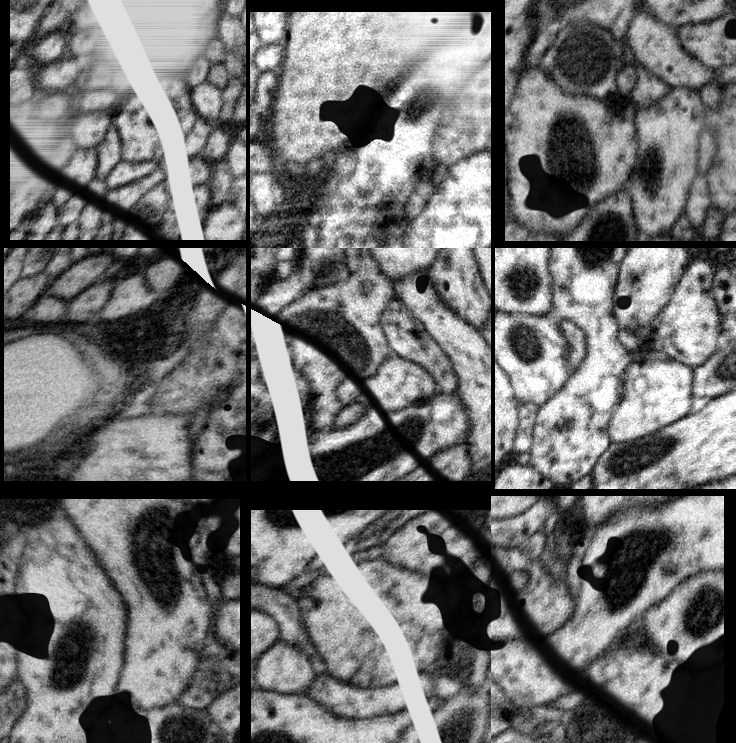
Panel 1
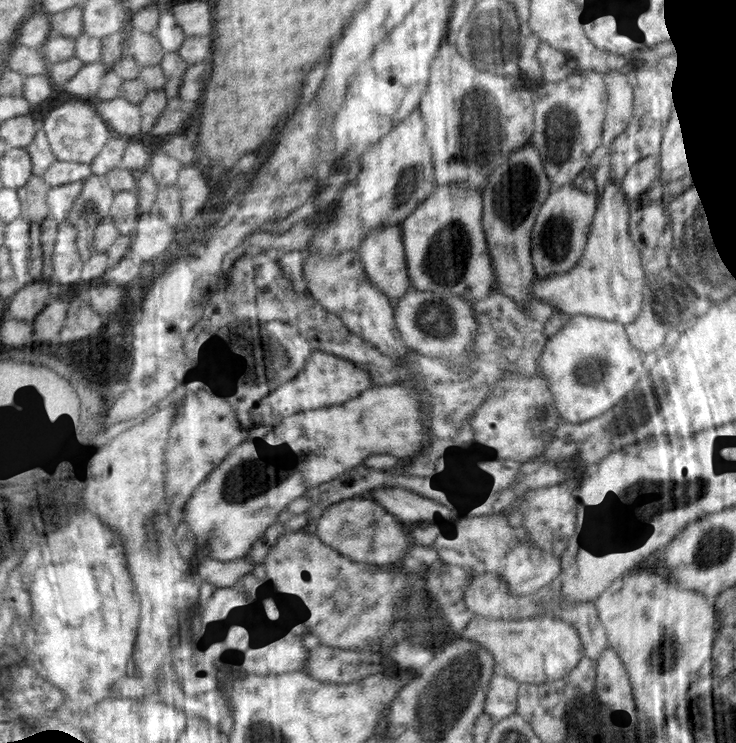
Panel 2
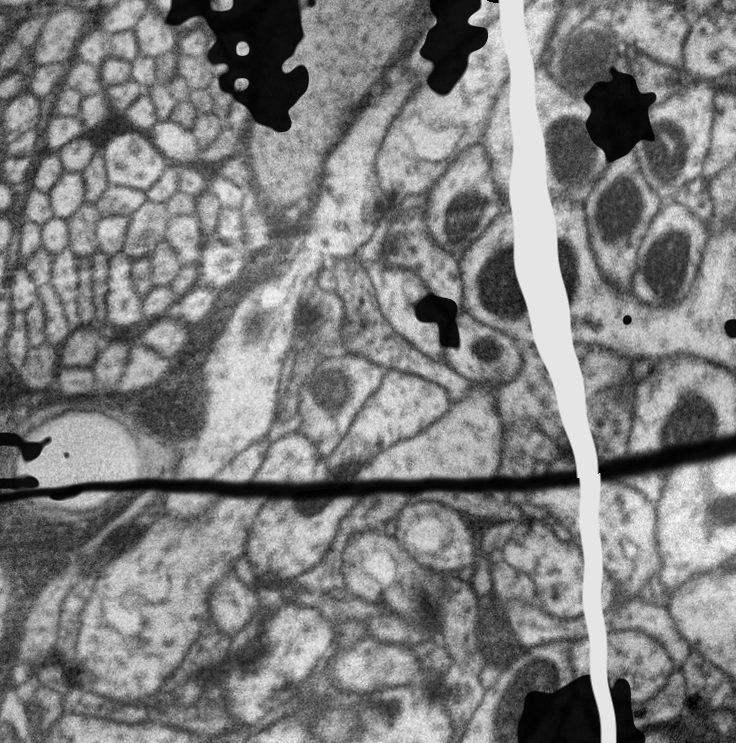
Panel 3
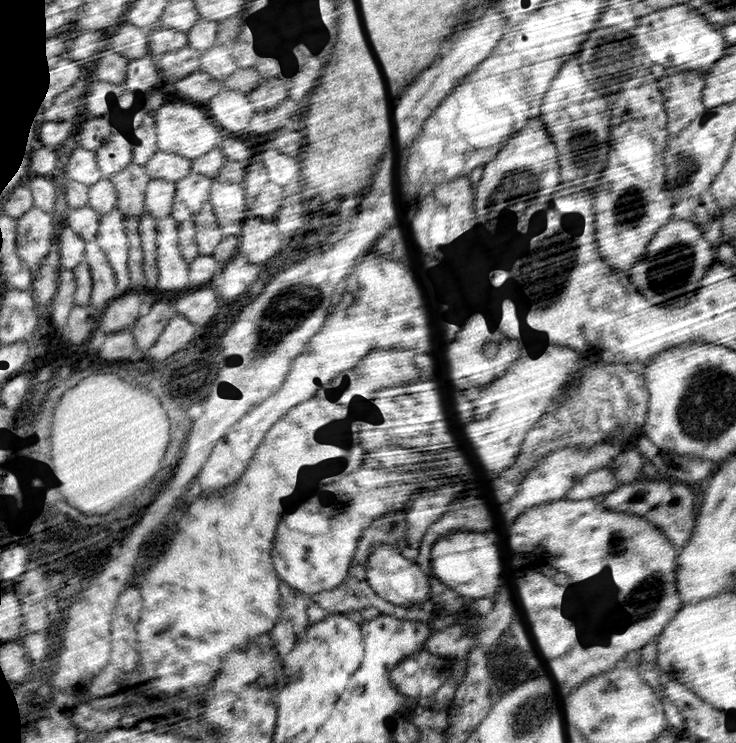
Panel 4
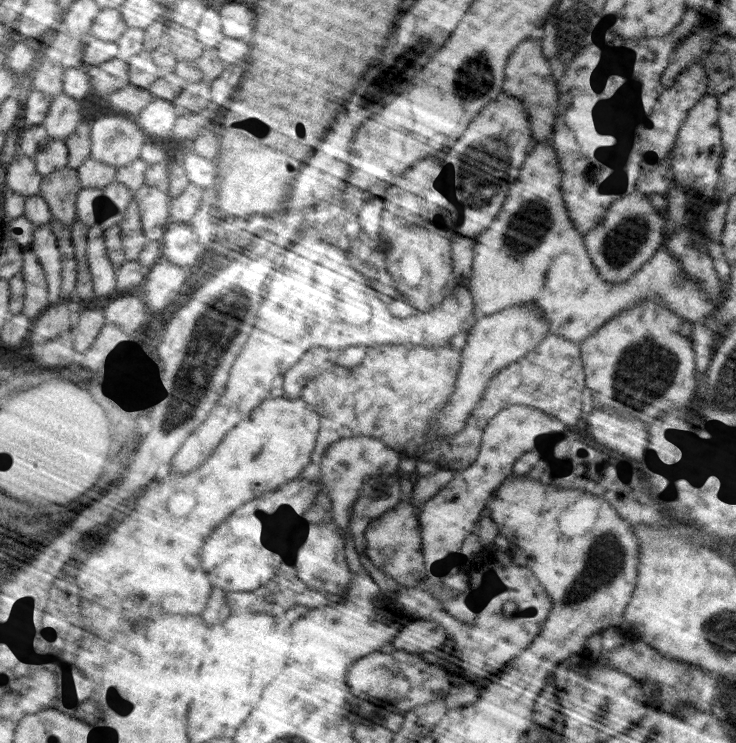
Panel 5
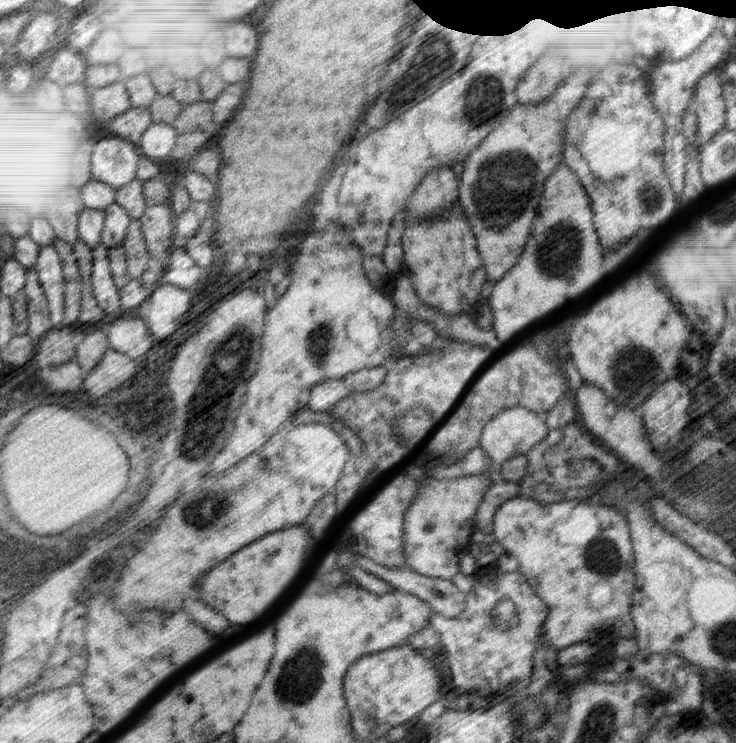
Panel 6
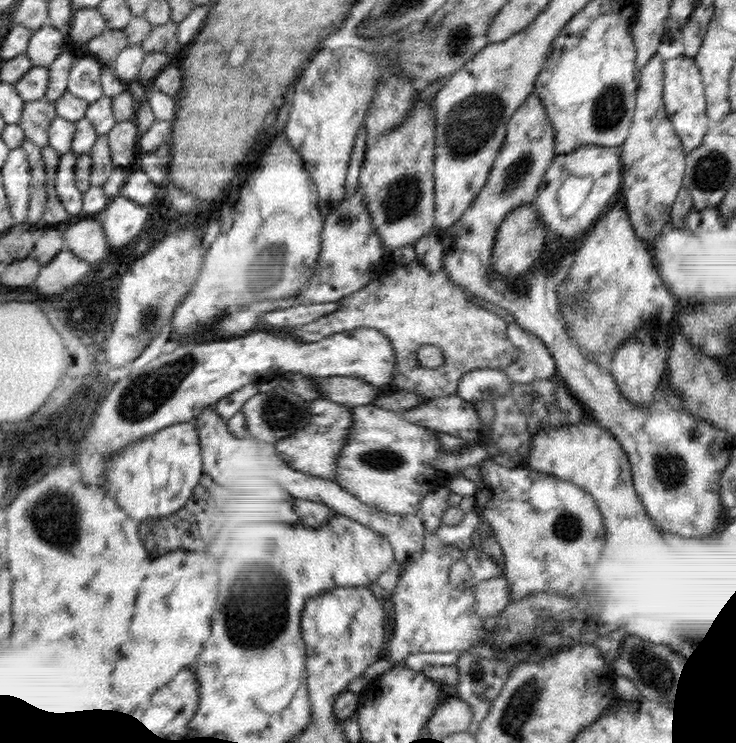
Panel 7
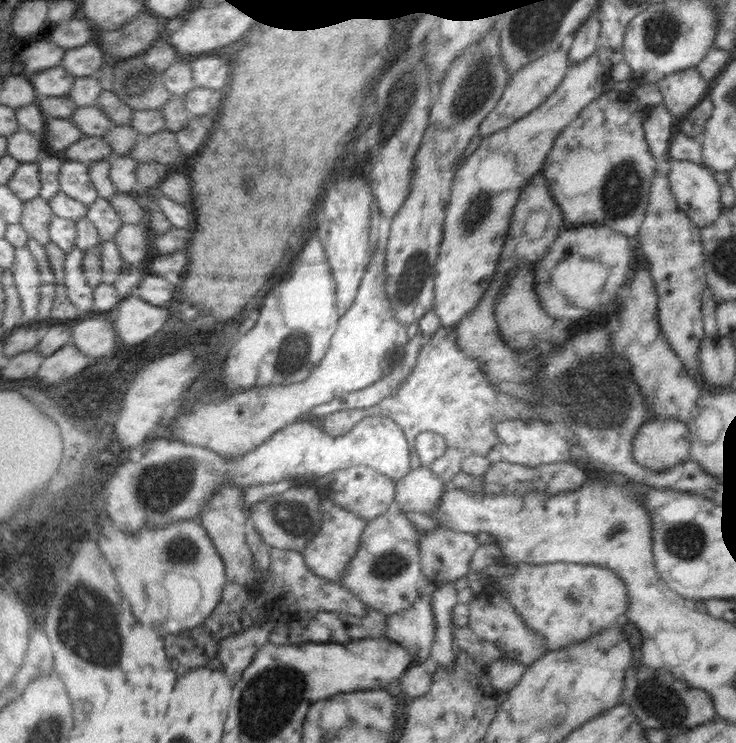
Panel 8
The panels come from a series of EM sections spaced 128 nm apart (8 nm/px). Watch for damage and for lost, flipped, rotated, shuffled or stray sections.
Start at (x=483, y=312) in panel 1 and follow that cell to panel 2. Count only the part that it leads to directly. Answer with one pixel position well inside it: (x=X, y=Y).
(x=383, y=252)

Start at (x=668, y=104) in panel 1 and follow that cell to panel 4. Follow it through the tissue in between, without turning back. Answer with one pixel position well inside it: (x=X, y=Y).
(x=694, y=158)

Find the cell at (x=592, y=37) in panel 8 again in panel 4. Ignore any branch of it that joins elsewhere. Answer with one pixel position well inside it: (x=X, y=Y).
(x=608, y=58)

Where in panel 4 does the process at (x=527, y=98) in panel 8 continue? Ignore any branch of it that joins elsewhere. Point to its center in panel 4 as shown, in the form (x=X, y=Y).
(x=577, y=116)

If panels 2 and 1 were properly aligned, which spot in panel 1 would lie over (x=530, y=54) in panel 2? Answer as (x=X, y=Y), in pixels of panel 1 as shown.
(x=630, y=67)

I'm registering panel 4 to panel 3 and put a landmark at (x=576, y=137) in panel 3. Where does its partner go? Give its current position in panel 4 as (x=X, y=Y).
(x=588, y=143)

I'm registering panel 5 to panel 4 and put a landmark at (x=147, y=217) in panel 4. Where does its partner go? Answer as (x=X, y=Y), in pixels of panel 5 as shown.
(x=82, y=225)

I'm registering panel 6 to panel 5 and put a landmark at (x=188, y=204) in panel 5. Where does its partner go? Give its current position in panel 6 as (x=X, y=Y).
(x=195, y=224)

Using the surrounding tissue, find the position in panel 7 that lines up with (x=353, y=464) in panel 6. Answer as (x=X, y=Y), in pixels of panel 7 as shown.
(x=269, y=374)

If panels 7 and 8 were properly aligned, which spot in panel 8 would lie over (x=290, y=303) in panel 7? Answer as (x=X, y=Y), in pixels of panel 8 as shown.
(x=308, y=396)

